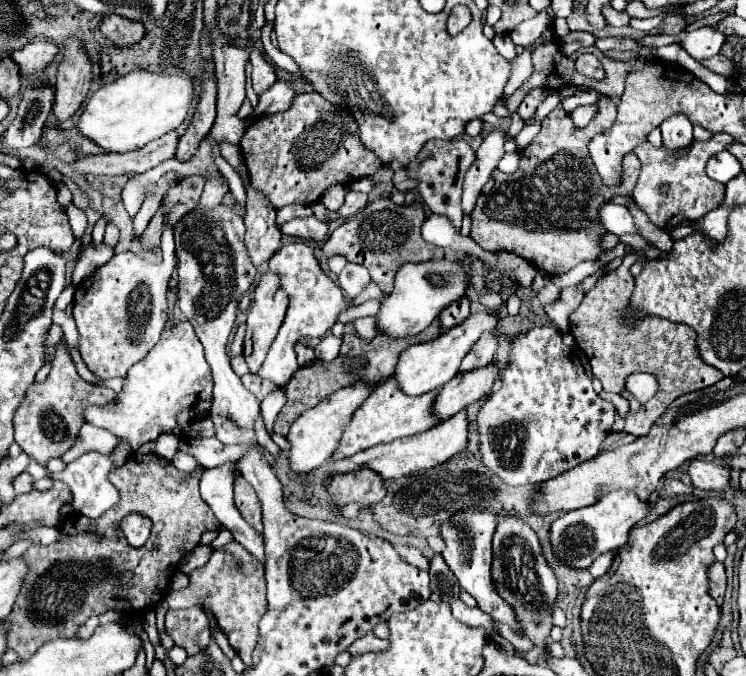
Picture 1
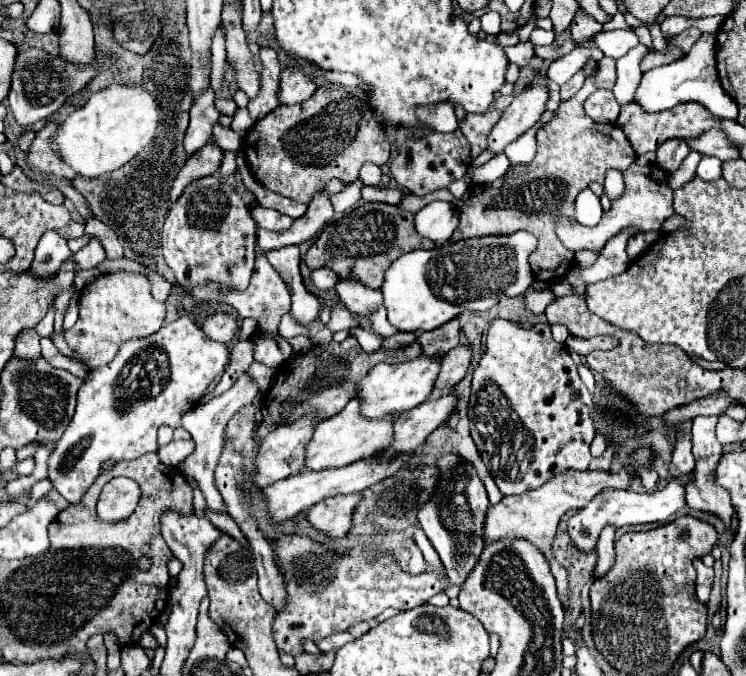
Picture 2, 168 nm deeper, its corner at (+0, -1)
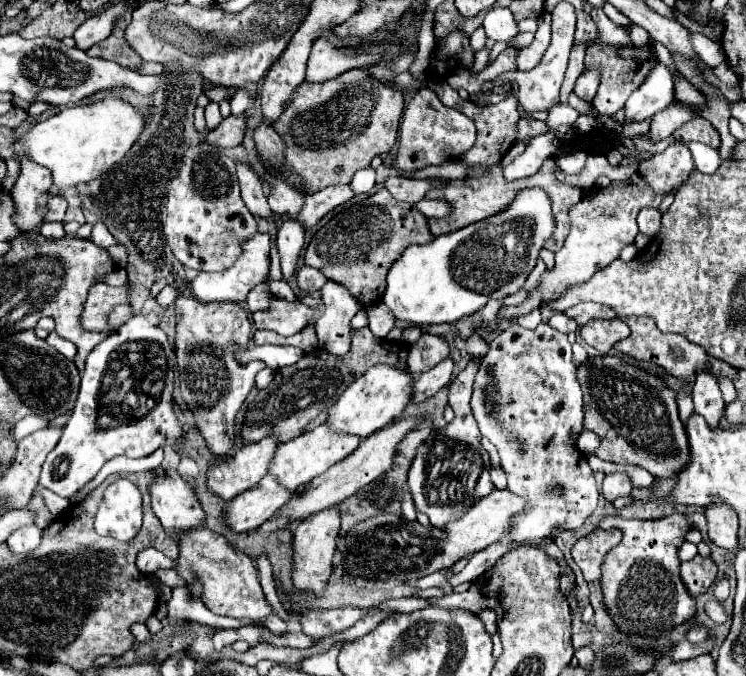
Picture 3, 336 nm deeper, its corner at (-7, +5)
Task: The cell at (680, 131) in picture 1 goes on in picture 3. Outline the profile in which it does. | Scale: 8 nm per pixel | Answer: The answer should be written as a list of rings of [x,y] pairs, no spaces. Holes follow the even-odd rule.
[[[673,142],[661,154],[639,164],[639,172],[645,176],[645,180],[665,194],[669,190],[677,190],[693,170],[695,164],[691,152],[683,142]]]

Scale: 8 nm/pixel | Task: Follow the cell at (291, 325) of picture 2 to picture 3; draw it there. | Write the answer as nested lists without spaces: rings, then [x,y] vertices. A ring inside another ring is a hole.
[[[269,280],[269,286],[271,286],[271,292],[277,296],[277,298],[281,298],[281,300],[287,300],[287,302],[295,302],[297,300],[297,296],[295,296],[295,292],[291,290],[291,286],[285,282],[285,280]]]

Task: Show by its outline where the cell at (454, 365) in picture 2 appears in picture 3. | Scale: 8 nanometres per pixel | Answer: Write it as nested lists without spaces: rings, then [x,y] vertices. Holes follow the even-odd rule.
[[[445,358],[441,360],[435,368],[427,370],[425,374],[419,374],[417,376],[417,384],[413,386],[415,388],[415,394],[413,394],[413,402],[423,402],[427,400],[429,396],[437,394],[437,390],[441,390],[443,386],[447,386],[451,382],[451,374],[453,374],[453,358]]]

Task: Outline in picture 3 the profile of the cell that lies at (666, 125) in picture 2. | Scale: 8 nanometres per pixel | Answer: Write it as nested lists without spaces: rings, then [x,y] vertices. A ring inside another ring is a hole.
[[[673,104],[669,108],[665,108],[663,112],[657,112],[651,118],[651,128],[649,128],[649,136],[653,142],[661,142],[667,140],[669,136],[673,136],[673,132],[677,128],[681,128],[683,124],[687,124],[689,120],[693,120],[697,114],[689,104]]]

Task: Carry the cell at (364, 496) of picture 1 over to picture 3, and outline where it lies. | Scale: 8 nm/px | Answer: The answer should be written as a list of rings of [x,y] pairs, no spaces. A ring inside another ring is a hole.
[[[339,506],[325,508],[317,514],[311,514],[309,518],[301,520],[301,524],[295,528],[295,560],[293,560],[293,584],[301,594],[321,594],[325,588],[325,582],[331,572],[331,558],[335,554],[337,536],[341,530],[341,510]]]

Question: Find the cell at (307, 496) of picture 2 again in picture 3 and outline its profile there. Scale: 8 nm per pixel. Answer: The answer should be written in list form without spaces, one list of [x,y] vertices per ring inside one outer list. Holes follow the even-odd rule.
[[[265,476],[261,484],[227,502],[225,522],[235,532],[257,530],[263,522],[275,516],[285,504],[289,504],[289,500],[299,496],[299,492],[303,490],[305,488],[289,490],[273,476]]]

